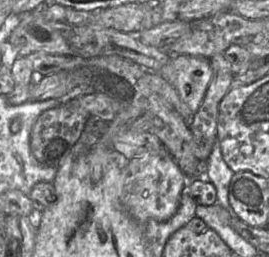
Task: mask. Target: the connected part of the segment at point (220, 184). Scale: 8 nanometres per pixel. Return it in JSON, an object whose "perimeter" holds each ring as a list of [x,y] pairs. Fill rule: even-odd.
{"perimeter":[[[217,139],[208,159],[203,163],[203,177],[215,186],[217,191],[216,203],[231,213],[234,213],[234,211],[229,203],[228,187],[233,175],[234,172],[229,168],[223,158],[221,147]]]}

